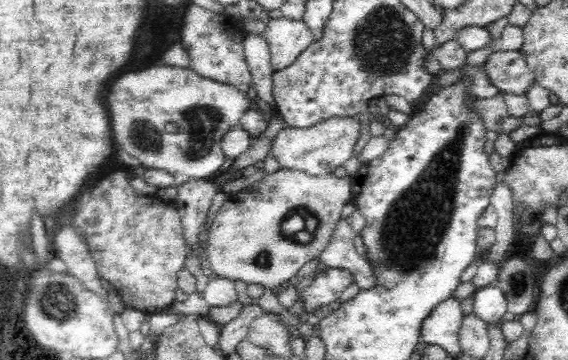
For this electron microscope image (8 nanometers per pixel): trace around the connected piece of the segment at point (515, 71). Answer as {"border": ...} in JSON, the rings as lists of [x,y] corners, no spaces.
{"border":[[[520,50],[493,52],[487,56],[483,68],[488,80],[503,93],[524,95],[537,82]]]}

